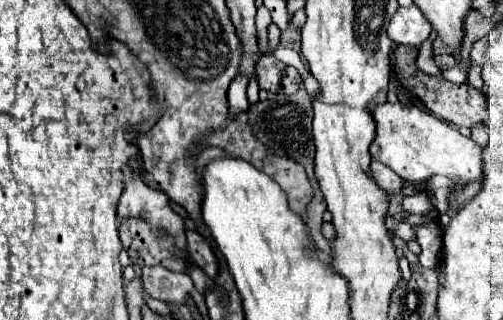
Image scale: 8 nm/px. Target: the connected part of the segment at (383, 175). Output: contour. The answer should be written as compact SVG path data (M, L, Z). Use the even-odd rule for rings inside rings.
M379 160L371 162L371 174L377 180L377 186L381 190L387 190L389 194L399 194L401 192L401 178L391 168L381 164Z

